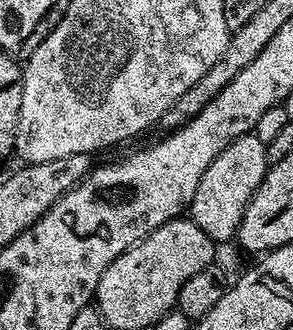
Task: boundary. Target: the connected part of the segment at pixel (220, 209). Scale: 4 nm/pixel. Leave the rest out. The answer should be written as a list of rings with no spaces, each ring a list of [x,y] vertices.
[[[253,134],[237,138],[201,174],[201,182],[197,186],[197,194],[189,205],[190,219],[194,220],[209,238],[216,242],[236,239],[239,223],[243,220],[249,202],[261,182],[267,176],[267,146]]]

